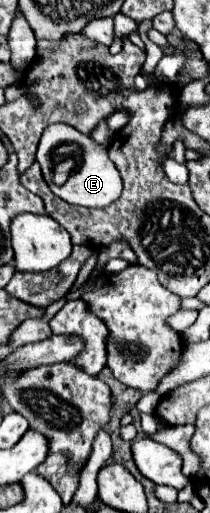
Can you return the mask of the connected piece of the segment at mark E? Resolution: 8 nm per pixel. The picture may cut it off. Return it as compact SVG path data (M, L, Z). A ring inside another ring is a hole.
M52 124L44 130L40 144L38 144L36 160L42 166L42 174L50 186L50 190L56 196L60 196L62 200L68 200L70 204L86 206L86 208L104 208L104 206L112 204L114 200L118 200L118 196L122 192L122 178L120 178L120 172L116 170L114 162L108 158L108 148L94 142L88 134L82 134L80 130L72 128L70 124ZM64 160L72 160L74 168L70 170L66 182L62 186L58 186L58 184L54 184L54 170L56 170L56 164L60 164Z

